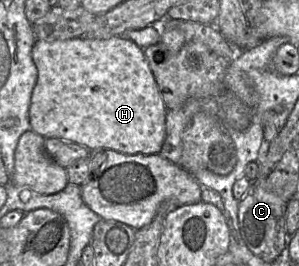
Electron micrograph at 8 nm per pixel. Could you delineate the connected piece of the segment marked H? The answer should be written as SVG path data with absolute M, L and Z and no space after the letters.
M125 36L36 40L32 48L32 59L38 77L29 107L30 130L44 138L72 141L90 151L111 149L126 155L159 154L166 137L168 109L143 50Z

